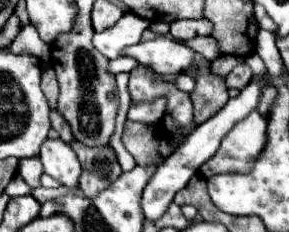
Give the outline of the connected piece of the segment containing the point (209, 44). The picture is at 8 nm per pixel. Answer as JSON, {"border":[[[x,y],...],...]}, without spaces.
{"border":[[[192,37],[192,39],[184,41],[184,45],[186,45],[186,43],[188,43],[188,47],[192,47],[192,51],[200,53],[202,57],[206,57],[206,59],[210,59],[210,61],[214,61],[214,59],[220,57],[218,43],[216,43],[216,39],[212,39],[212,37]]]}

